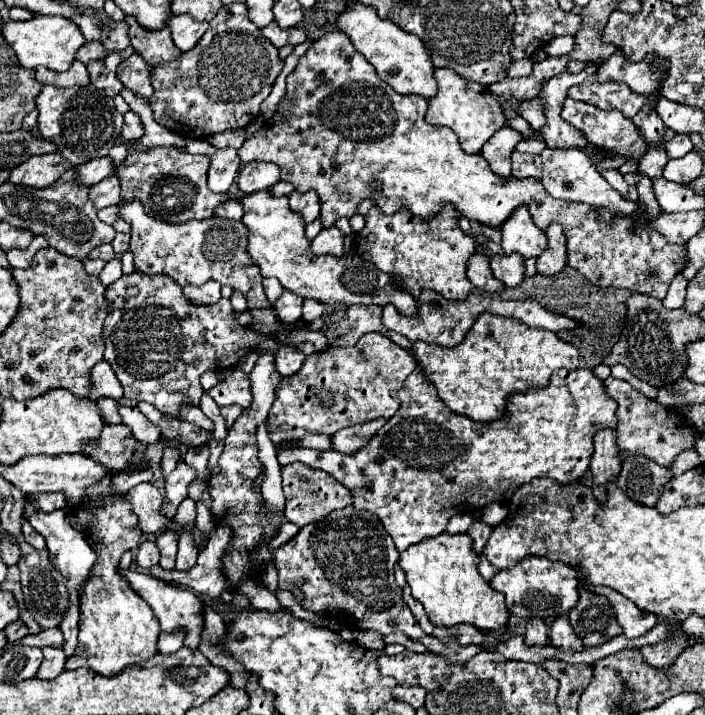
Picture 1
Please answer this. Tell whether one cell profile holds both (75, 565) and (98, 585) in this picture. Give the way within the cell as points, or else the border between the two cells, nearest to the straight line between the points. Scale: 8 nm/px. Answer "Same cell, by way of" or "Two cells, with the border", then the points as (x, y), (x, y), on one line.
Two cells, with the border (66, 658), (71, 657), (74, 650), (76, 650), (81, 593), (89, 582), (91, 571), (98, 559), (97, 552), (89, 545), (84, 534)

